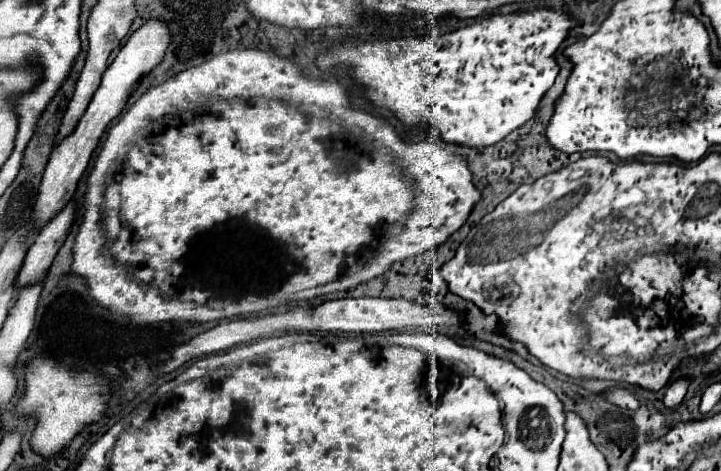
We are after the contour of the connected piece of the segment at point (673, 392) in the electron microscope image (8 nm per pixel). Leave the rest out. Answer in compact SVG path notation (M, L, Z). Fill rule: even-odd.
M685 376L677 378L665 392L665 406L671 406L671 408L677 406L683 400L687 388L689 388L689 378L685 378Z

